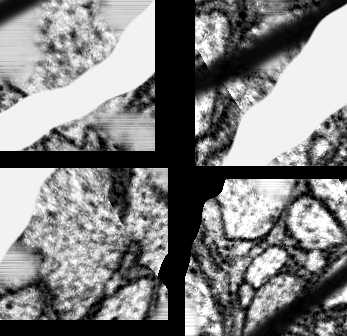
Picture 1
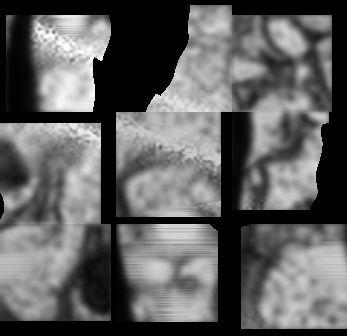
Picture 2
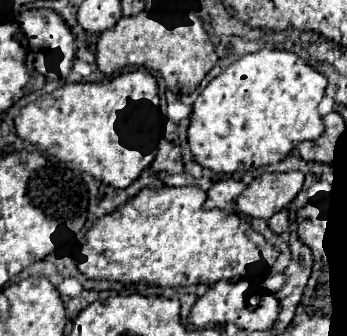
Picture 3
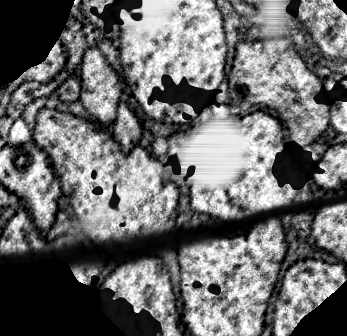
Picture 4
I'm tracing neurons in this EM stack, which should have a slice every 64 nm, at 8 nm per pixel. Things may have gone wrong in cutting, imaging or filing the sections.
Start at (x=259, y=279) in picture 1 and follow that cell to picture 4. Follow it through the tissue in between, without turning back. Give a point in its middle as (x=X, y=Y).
(x=346, y=115)

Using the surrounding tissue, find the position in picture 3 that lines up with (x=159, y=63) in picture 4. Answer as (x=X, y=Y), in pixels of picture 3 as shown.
(x=255, y=130)

